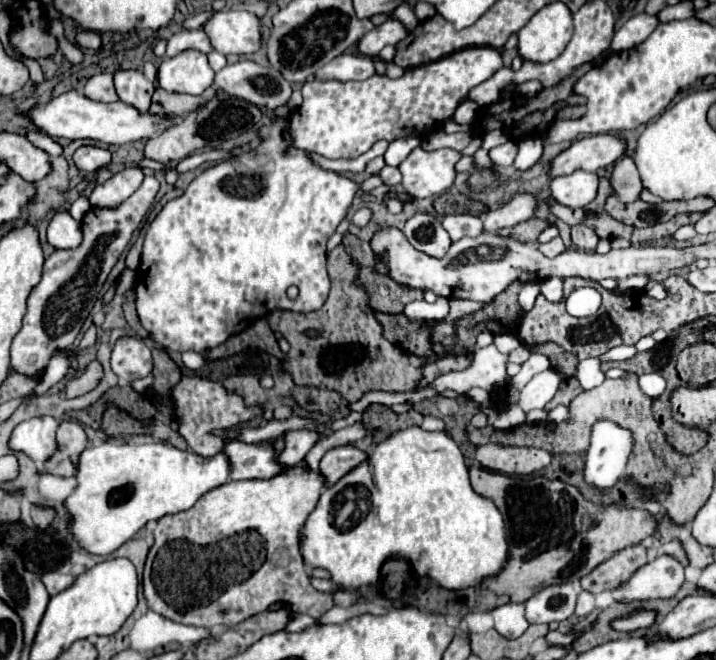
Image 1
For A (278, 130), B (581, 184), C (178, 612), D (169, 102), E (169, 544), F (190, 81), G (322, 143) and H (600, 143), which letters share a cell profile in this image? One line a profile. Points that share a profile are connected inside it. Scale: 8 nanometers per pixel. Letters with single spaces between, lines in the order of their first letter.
A
B
C E
D
F
G
H

